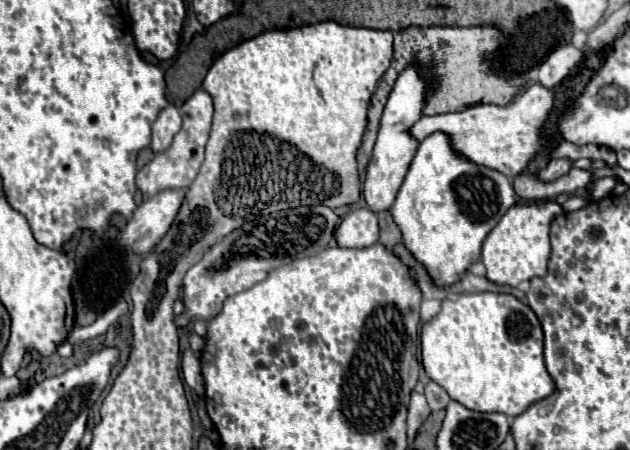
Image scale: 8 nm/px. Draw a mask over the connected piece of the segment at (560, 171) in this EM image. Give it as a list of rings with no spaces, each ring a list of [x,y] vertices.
[[[552,159],[548,163],[548,167],[544,167],[544,169],[538,171],[538,177],[542,181],[554,181],[554,179],[566,175],[572,169],[572,163],[574,163],[572,159]]]

